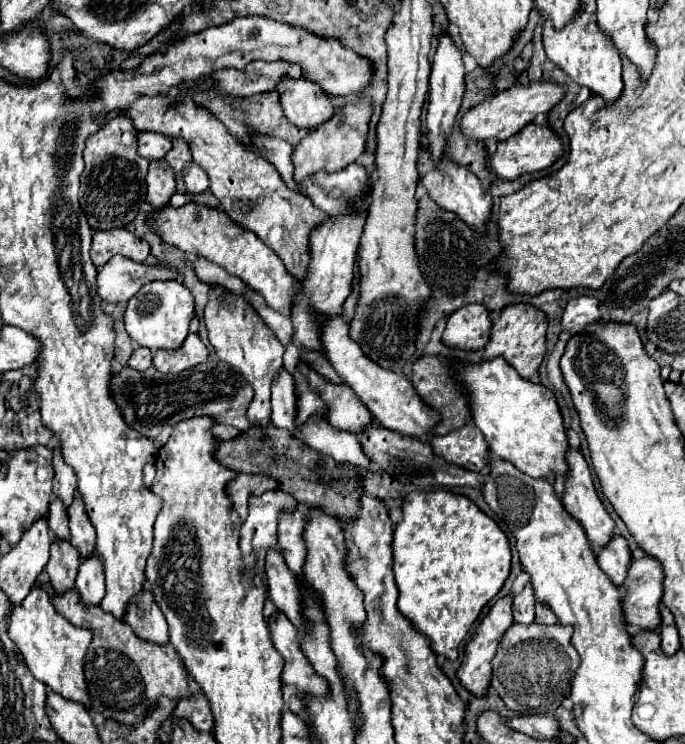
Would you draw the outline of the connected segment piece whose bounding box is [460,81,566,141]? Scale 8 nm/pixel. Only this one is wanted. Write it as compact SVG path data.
M536 81L526 87L510 87L502 93L498 93L496 97L480 103L478 107L470 109L460 121L462 133L474 141L484 141L490 137L504 141L504 139L512 137L516 131L520 131L522 127L526 127L528 123L532 123L532 119L538 113L548 113L556 103L560 103L564 99L564 95L566 95L566 87L552 83L552 81Z

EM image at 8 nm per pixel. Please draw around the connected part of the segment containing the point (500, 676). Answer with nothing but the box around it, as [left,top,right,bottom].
[492,603,580,715]

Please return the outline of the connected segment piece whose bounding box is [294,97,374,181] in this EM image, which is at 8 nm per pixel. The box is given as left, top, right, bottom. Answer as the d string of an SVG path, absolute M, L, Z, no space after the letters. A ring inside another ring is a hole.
M352 97L346 107L332 115L324 125L318 125L312 129L296 147L294 147L294 177L296 181L302 181L304 177L314 175L316 171L324 169L326 173L334 173L344 169L346 165L354 163L362 153L366 145L366 135L368 135L368 123L372 117L372 99L366 97Z

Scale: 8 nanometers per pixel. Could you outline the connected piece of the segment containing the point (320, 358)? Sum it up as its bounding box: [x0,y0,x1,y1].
[302,351,344,385]

